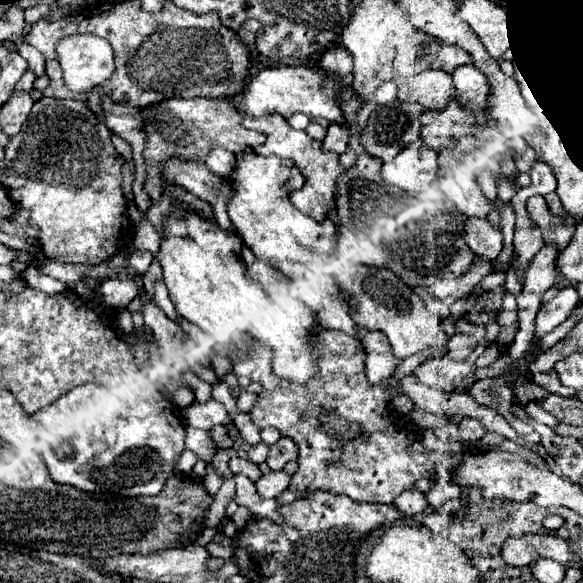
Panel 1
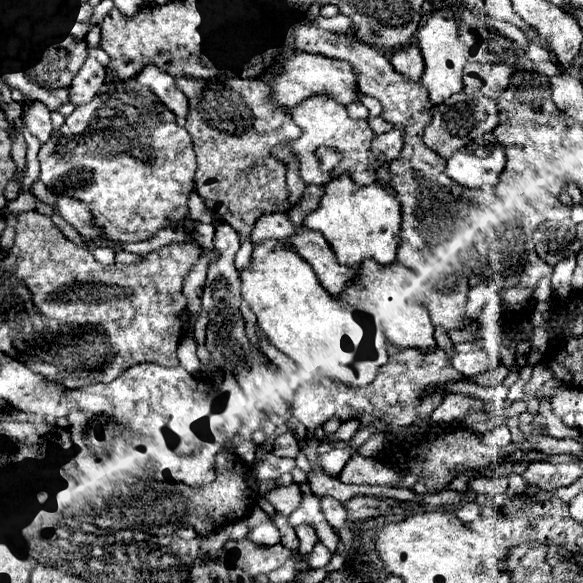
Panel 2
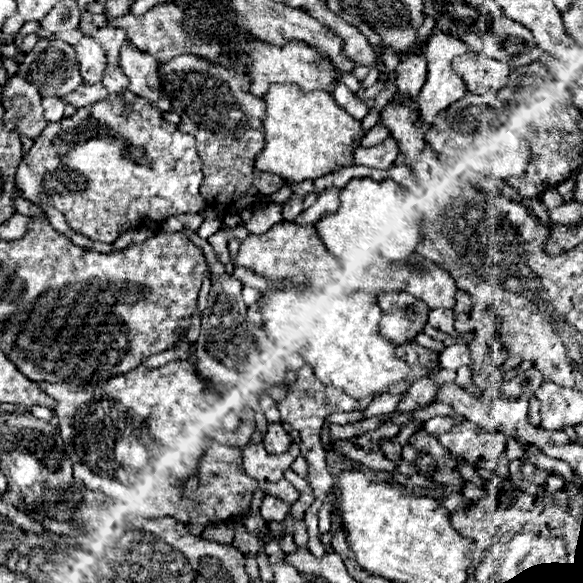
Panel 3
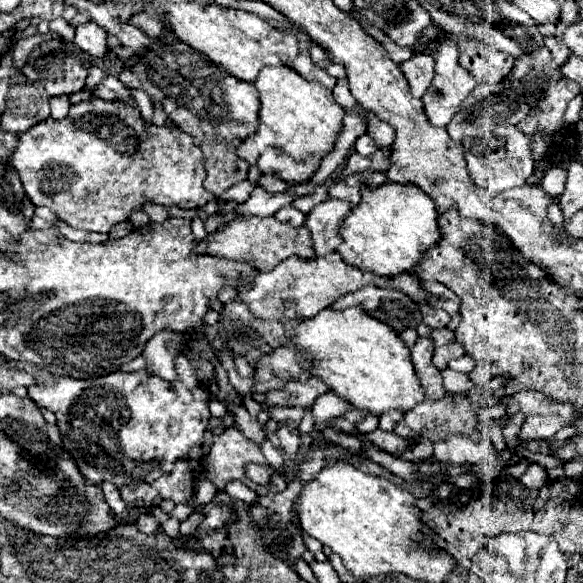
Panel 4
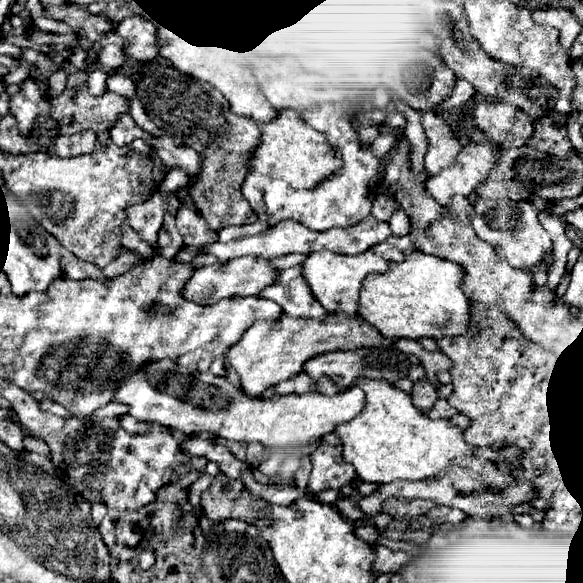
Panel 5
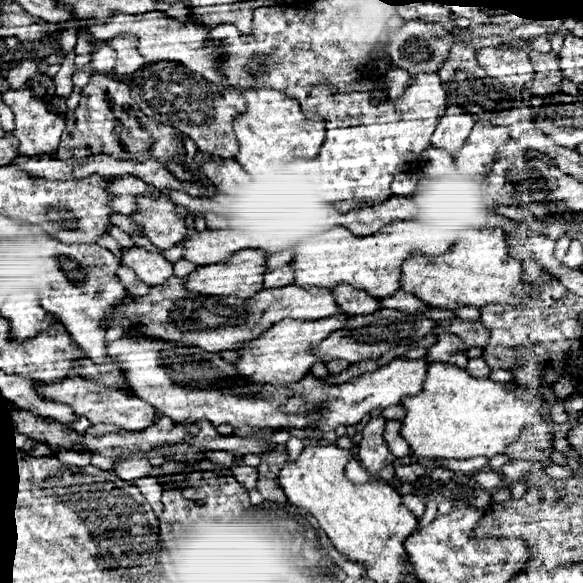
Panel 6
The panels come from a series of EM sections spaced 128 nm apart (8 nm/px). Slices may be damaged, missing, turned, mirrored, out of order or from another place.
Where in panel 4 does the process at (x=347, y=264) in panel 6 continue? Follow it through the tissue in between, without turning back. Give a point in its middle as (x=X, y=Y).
(x=324, y=221)

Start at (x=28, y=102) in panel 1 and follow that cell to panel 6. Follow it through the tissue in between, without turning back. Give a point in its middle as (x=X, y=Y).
(x=103, y=59)

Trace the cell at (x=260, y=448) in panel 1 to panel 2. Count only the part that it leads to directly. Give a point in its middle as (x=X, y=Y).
(x=349, y=427)

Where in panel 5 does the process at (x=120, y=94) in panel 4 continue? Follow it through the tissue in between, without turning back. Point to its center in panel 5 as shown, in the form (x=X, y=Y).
(x=173, y=157)

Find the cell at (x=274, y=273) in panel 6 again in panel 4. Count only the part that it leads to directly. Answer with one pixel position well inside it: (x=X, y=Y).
(x=289, y=216)

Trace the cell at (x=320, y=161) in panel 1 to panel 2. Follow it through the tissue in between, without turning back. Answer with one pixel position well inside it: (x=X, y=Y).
(x=324, y=123)

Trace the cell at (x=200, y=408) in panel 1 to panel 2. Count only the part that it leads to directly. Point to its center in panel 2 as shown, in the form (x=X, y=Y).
(x=226, y=339)

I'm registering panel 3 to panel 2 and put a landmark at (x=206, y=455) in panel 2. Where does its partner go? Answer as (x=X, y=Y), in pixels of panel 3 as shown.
(x=202, y=453)

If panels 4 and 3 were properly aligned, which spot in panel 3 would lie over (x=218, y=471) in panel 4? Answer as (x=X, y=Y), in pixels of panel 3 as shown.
(x=222, y=465)

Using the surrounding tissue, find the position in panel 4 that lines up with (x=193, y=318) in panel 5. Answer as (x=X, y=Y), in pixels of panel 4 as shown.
(x=187, y=276)

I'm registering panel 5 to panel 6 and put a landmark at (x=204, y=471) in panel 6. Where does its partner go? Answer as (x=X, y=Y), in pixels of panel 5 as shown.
(x=150, y=473)

